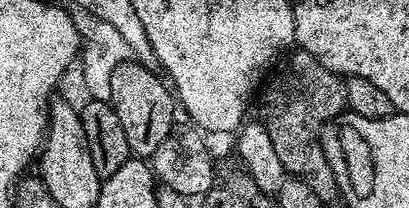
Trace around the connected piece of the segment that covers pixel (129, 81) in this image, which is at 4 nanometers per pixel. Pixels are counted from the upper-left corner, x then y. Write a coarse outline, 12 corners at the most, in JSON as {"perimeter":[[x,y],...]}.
{"perimeter":[[128,60],[110,104],[132,155],[150,159],[176,125],[176,95]]}

